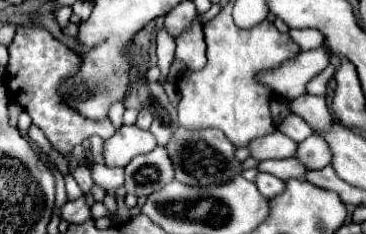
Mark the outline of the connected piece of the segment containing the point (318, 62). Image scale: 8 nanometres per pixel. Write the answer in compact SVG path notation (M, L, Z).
M317 47L299 53L295 61L287 61L279 69L267 69L267 73L259 73L259 81L273 89L273 93L287 99L295 99L305 93L305 85L327 65L329 51L325 47Z

